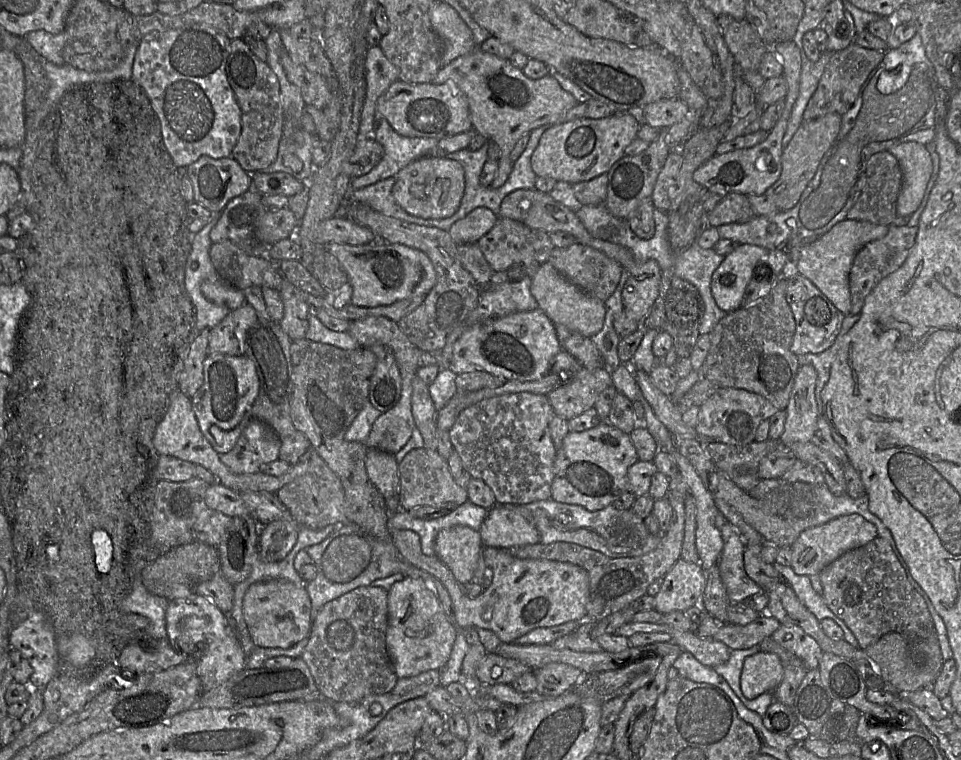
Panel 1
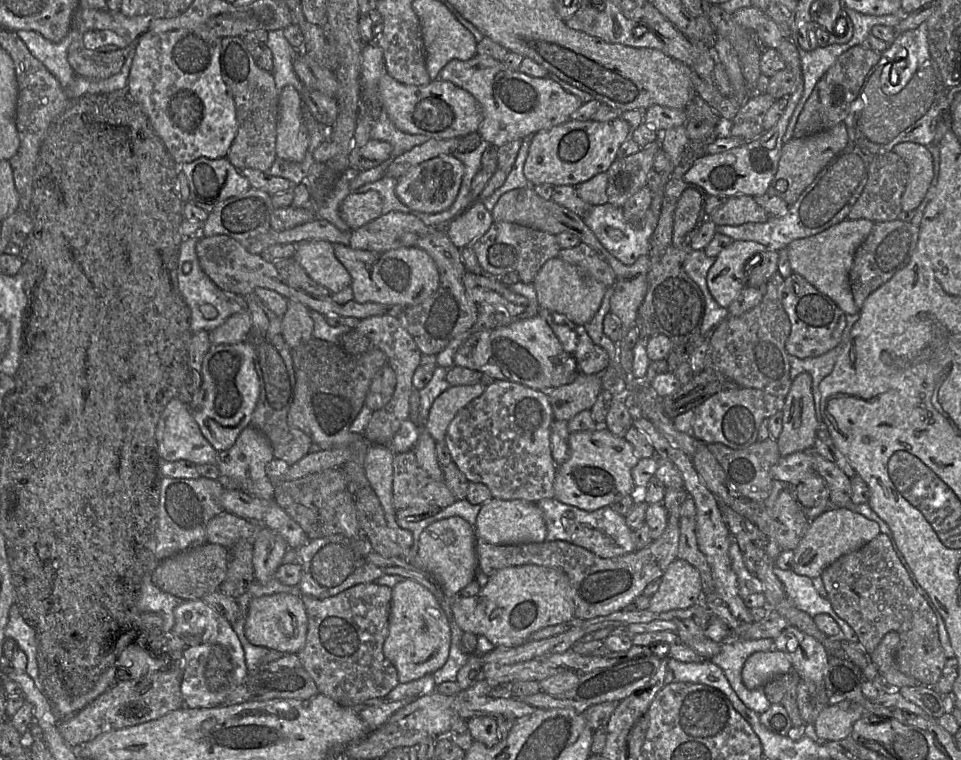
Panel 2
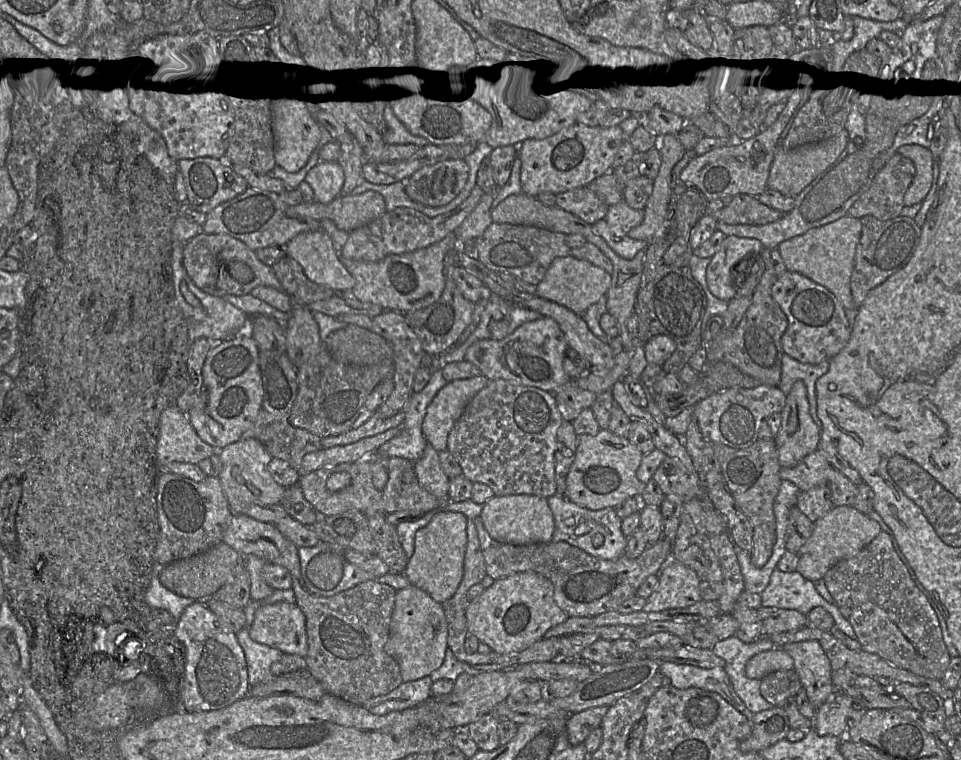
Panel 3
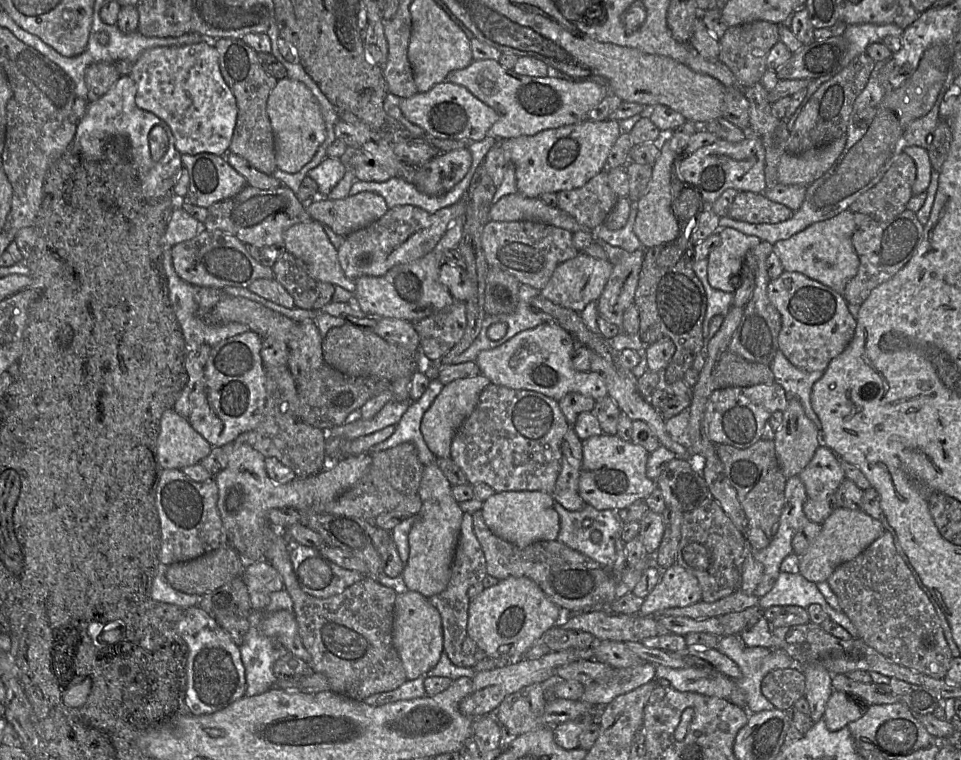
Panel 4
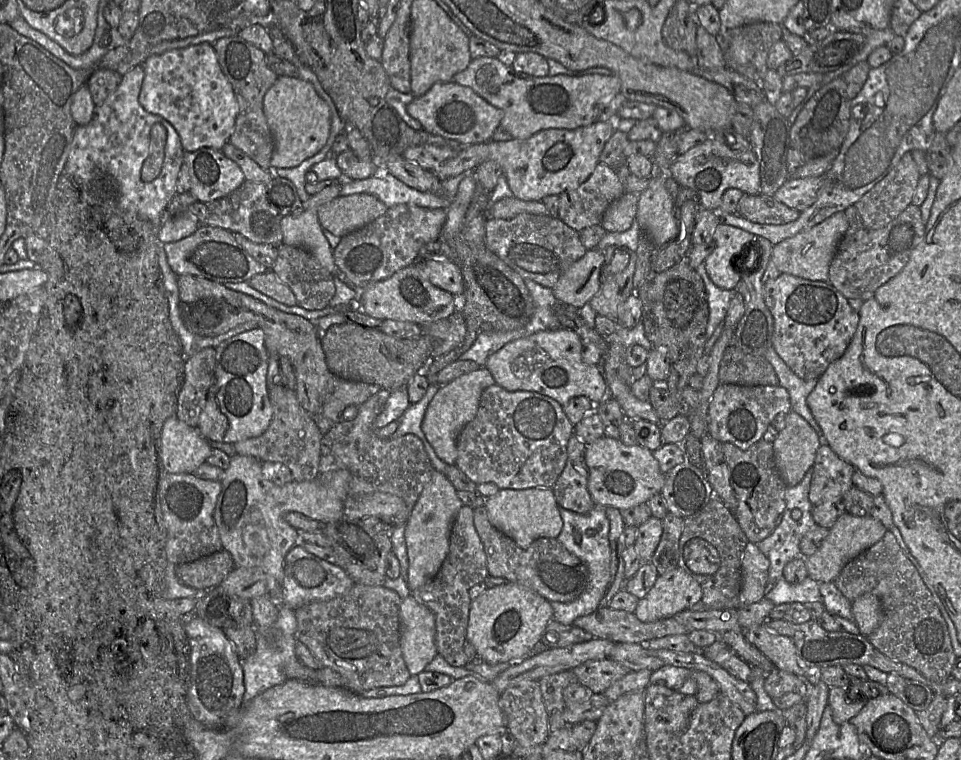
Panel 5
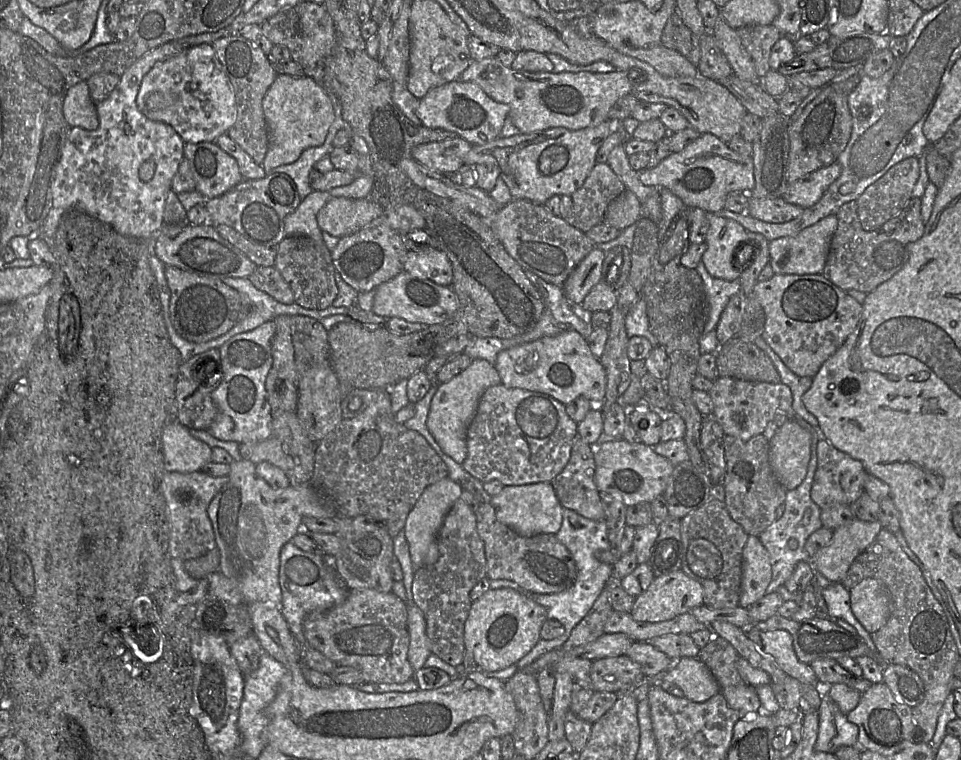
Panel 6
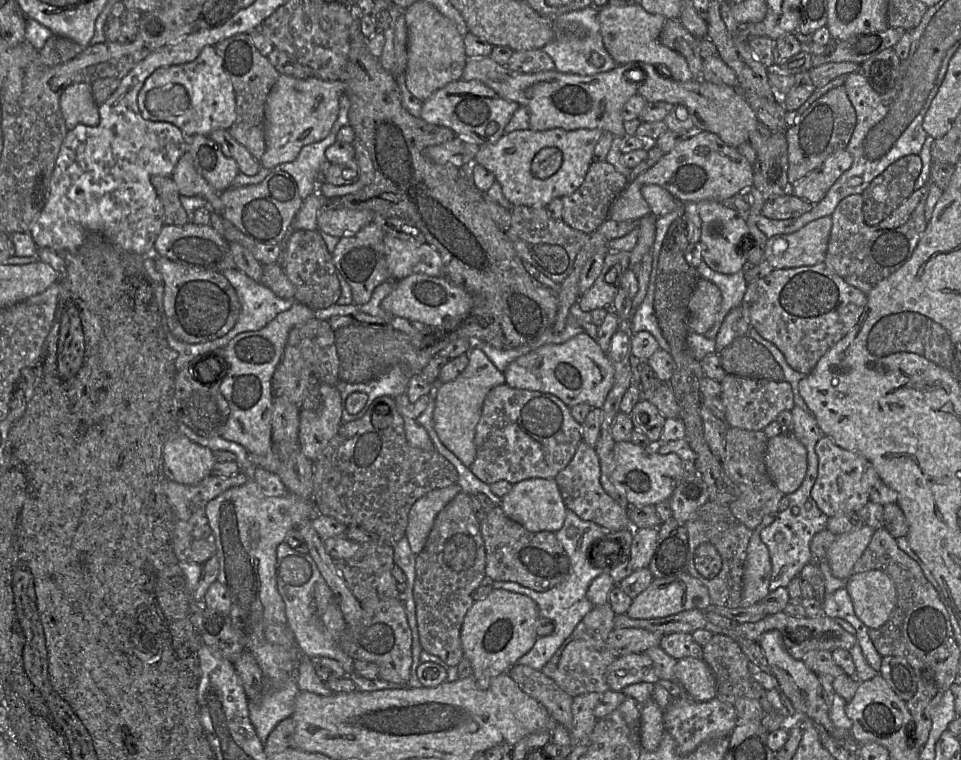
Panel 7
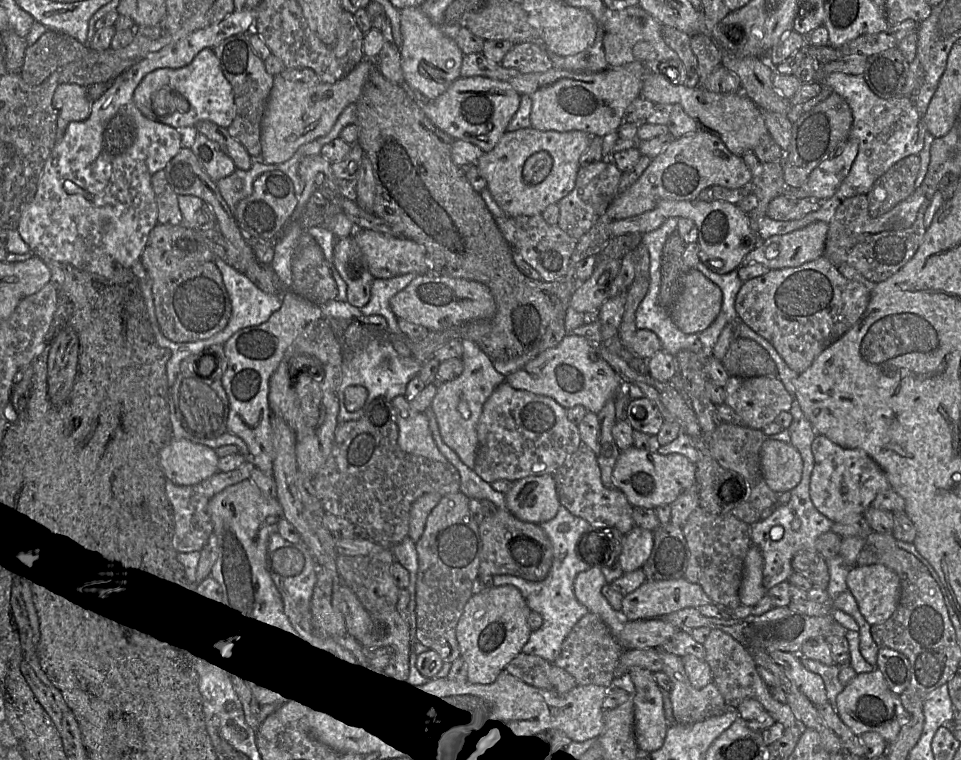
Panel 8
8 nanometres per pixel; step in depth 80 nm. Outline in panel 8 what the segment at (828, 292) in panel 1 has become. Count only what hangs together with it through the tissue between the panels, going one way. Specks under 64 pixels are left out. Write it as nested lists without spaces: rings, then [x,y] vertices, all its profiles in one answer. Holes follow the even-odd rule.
[[[814,222],[803,229],[775,235],[748,253],[742,265],[760,263],[770,270],[799,267],[824,255],[829,224]]]

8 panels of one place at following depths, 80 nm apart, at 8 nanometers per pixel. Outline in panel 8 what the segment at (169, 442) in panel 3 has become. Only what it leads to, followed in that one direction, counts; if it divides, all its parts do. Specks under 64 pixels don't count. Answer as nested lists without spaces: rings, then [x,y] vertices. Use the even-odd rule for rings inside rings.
[[[173,440],[161,453],[167,480],[176,485],[199,484],[218,472],[219,457],[208,446],[188,440]]]

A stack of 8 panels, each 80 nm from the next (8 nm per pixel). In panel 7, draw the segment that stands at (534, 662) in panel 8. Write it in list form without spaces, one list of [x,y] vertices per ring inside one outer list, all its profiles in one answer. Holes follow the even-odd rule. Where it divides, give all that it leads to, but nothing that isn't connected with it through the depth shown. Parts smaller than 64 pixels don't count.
[[[518,663],[509,669],[507,674],[523,692],[540,702],[553,719],[568,731],[572,730],[571,705],[573,697],[563,691],[554,680],[546,676],[541,670]]]

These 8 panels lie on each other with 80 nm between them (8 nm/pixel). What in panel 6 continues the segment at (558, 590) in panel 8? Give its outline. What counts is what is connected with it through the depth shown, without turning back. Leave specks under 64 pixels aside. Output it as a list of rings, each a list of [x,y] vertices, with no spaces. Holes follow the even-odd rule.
[[[563,507],[562,526],[555,535],[556,538],[570,551],[576,563],[578,573],[576,581],[572,587],[559,593],[537,594],[523,589],[516,582],[510,580],[490,580],[491,589],[512,588],[517,590],[536,603],[545,607],[548,619],[558,620],[565,628],[564,634],[560,637],[552,640],[540,639],[531,651],[517,662],[516,667],[519,671],[525,670],[537,658],[551,650],[558,649],[567,641],[572,630],[590,611],[612,575],[612,566],[601,562],[596,558],[597,552],[611,550],[605,520],[591,520],[579,515],[571,509]]]

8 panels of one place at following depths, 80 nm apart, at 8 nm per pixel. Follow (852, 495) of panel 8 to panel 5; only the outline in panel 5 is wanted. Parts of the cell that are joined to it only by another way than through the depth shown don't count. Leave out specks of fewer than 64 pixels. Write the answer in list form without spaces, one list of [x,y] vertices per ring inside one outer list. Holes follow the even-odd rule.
[[[823,442],[816,453],[809,490],[813,506],[842,501],[845,493],[853,486],[854,469]]]

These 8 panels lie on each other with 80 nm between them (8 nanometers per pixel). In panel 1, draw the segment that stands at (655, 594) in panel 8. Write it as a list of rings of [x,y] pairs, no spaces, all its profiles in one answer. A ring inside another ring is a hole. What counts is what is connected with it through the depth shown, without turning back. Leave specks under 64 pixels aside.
[[[678,559],[663,577],[661,588],[654,596],[654,610],[661,614],[668,614],[673,611],[685,612],[687,609],[700,603],[705,590],[705,576],[700,563],[692,563]]]

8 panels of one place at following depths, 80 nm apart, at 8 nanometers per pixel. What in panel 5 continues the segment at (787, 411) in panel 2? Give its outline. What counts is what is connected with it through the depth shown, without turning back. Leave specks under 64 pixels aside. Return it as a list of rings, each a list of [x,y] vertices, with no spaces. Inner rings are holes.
[[[792,410],[785,415],[785,426],[779,431],[776,439],[773,441],[773,450],[775,465],[787,487],[796,486],[802,481],[806,472],[813,468],[817,450],[823,442],[822,436],[802,416]]]

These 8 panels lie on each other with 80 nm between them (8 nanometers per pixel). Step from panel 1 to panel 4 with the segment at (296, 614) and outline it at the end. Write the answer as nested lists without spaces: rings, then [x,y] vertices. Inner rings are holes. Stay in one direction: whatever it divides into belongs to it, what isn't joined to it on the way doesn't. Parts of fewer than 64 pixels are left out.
[[[286,610],[267,613],[261,624],[261,632],[279,641],[289,653],[310,663],[311,656],[303,646],[294,613]]]

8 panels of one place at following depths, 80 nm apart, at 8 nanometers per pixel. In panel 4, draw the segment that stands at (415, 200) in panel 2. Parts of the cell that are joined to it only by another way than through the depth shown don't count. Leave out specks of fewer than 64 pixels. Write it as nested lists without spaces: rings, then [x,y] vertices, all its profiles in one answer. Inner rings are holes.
[[[467,147],[440,153],[416,167],[413,184],[424,194],[440,196],[450,191],[467,174],[472,156]]]

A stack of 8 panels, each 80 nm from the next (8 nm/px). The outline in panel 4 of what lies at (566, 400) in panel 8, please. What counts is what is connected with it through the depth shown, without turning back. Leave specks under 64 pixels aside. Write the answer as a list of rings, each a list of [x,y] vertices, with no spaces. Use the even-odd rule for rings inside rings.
[[[545,322],[518,333],[496,348],[481,351],[475,362],[481,374],[495,385],[536,391],[557,401],[568,393],[576,392],[597,402],[608,395],[606,384],[598,373],[581,372],[573,367],[576,344],[571,333],[559,325]]]

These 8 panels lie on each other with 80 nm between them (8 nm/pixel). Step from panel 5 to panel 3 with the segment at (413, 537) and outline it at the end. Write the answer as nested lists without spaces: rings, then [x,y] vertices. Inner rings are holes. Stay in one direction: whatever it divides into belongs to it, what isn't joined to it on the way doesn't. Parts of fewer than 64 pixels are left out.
[[[427,443],[422,456],[414,462],[419,484],[439,500],[449,499],[450,479],[439,462],[439,452]],[[437,509],[431,521],[415,534],[414,553],[408,559],[404,576],[442,604],[455,594],[463,578],[466,546],[467,517],[460,512]]]

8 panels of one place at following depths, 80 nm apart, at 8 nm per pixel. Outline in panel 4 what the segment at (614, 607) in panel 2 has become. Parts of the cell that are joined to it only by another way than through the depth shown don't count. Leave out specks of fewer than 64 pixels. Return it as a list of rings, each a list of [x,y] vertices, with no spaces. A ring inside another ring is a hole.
[[[477,510],[471,515],[475,535],[486,559],[487,573],[498,580],[508,577],[527,577],[533,580],[564,612],[590,612],[591,607],[595,605],[609,607],[616,599],[632,592],[643,572],[654,565],[653,556],[648,556],[635,566],[626,564],[620,580],[615,580],[613,568],[611,571],[605,570],[598,562],[557,539],[538,541],[521,549],[493,534],[484,521],[482,510]]]

